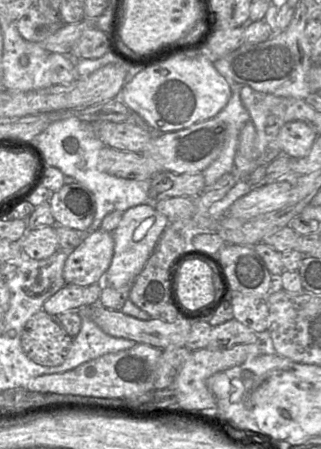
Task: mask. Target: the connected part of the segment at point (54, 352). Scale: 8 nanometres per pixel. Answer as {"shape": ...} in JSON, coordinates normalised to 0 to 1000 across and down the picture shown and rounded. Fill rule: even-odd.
{"shape":[[[128,690],[78,724],[65,768],[78,788],[109,808],[171,817],[212,793],[227,762],[178,704]]]}

